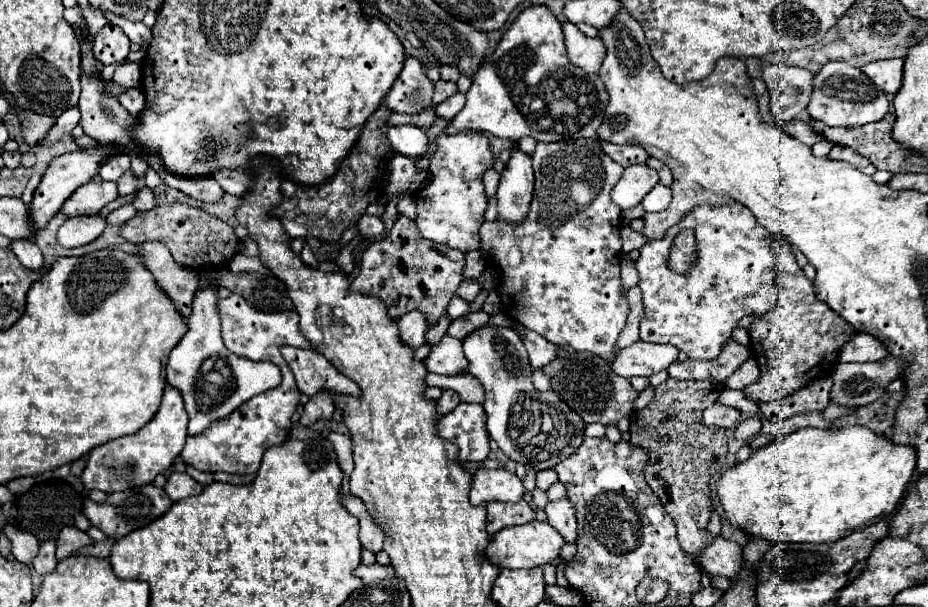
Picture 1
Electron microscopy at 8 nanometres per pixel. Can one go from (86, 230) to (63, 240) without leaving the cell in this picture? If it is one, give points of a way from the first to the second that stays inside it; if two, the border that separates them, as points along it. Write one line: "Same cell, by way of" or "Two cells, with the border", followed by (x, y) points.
Same cell, by way of (75, 238)

